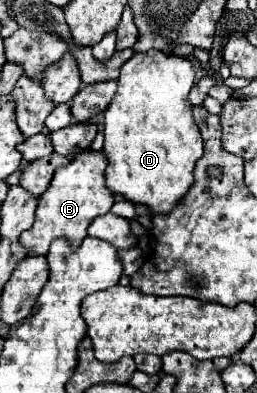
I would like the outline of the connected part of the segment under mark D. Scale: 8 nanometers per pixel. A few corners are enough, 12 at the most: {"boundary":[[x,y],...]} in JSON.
{"boundary":[[134,54],[104,112],[106,186],[170,214],[204,154],[190,60]]}

